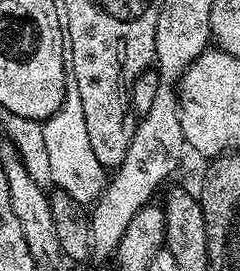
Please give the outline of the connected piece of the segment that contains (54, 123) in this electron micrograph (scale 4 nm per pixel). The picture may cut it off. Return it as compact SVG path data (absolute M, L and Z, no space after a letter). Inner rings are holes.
M70 73L66 76L65 99L52 118L42 123L44 140L50 160L51 179L53 184L68 193L76 202L88 205L95 202L103 191L106 183L106 169L98 159L98 154L91 147L91 141L88 138L88 129L84 122L84 105L81 102L80 87L77 84L76 77Z

